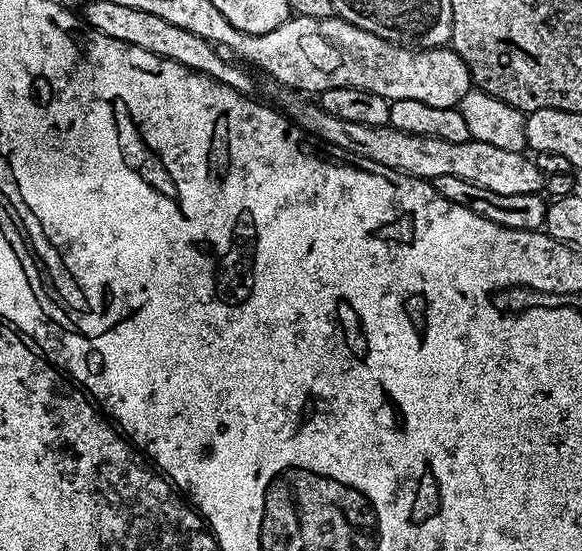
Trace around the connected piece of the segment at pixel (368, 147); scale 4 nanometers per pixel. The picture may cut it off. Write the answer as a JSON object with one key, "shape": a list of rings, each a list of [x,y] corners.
{"shape":[[[317,103],[307,106],[301,117],[308,132],[322,142],[412,177],[432,179],[439,175],[459,175],[459,179],[473,181],[479,187],[487,187],[487,191],[499,191],[501,195],[541,193],[545,188],[546,174],[541,172],[536,160],[532,156],[525,157],[524,152],[503,151],[503,147],[491,147],[491,143],[472,139],[451,143],[447,139],[408,133],[390,124],[367,127],[367,123],[349,123],[335,119],[335,115],[323,111]]]}

